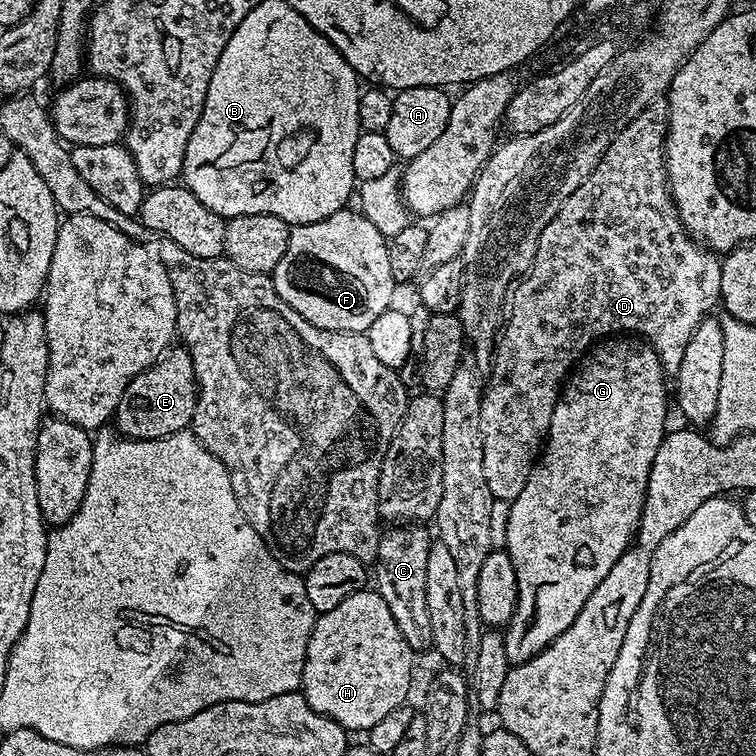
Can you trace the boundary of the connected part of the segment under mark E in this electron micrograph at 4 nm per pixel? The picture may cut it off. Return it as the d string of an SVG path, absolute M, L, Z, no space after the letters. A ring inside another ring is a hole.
M172 346L155 364L124 387L120 404L116 407L114 428L121 437L129 440L160 440L185 431L194 418L195 405L194 362L183 346Z

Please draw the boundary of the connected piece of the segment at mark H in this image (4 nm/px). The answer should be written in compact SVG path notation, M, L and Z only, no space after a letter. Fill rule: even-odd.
M365 590L350 594L346 602L316 617L306 646L302 695L314 710L318 710L318 714L338 722L349 733L367 734L381 718L390 714L390 710L401 707L407 701L404 699L412 688L412 659L412 648L406 638L402 638L402 630L398 630L398 622L394 622L394 614L390 614L390 606L386 606L380 593Z

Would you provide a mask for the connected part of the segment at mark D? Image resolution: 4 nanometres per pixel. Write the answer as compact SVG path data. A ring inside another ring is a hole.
M657 98L638 114L622 129L610 142L606 154L594 166L594 170L566 198L562 210L554 214L554 218L542 230L538 238L538 250L536 251L536 261L532 264L532 269L528 271L524 281L518 286L516 298L512 303L512 313L508 316L508 323L504 325L503 332L498 337L496 351L492 358L490 371L486 376L486 387L480 397L480 421L482 422L482 470L486 474L486 486L490 486L490 494L493 500L516 500L518 494L526 486L526 482L532 473L532 467L536 465L537 459L545 443L550 418L554 414L554 406L560 401L561 391L570 375L577 367L578 361L599 341L601 338L611 337L613 334L631 334L636 338L643 338L652 345L658 354L660 365L664 367L665 373L669 377L675 378L678 374L678 366L682 366L682 354L686 354L686 342L698 330L698 322L702 322L704 317L713 311L712 307L720 304L720 291L722 290L722 270L721 261L717 253L699 245L689 236L684 228L684 223L680 220L680 215L676 209L668 190L668 175L664 165L664 136L668 132L668 102L667 99Z

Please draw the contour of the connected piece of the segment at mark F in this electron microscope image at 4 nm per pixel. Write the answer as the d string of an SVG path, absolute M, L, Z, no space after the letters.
M359 210L335 212L330 214L330 218L322 218L322 222L295 225L288 234L286 254L282 254L282 262L278 262L270 275L274 290L278 290L278 298L282 298L290 310L298 310L310 326L335 332L367 333L370 322L393 307L392 295L398 291L394 274L390 274L387 239L378 226L374 226L374 222L370 222L370 218L363 216Z

